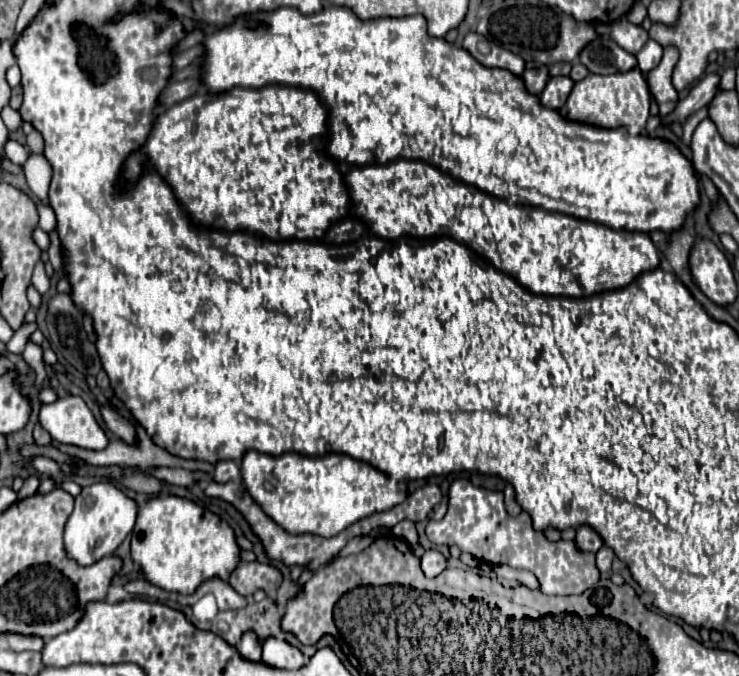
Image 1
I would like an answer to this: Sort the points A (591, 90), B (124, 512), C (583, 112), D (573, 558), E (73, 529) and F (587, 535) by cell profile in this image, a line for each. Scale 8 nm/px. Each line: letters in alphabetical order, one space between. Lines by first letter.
A C
B E
D
F

